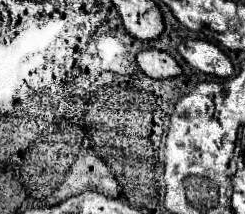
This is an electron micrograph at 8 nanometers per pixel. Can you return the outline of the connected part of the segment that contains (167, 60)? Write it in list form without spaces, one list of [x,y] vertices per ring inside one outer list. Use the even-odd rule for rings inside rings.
[[[158,48],[140,50],[136,60],[138,60],[138,66],[142,68],[142,72],[150,78],[174,78],[182,72],[180,66],[176,64],[176,60],[168,52],[158,50]]]

